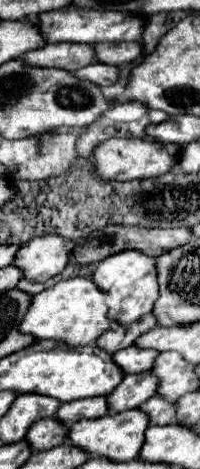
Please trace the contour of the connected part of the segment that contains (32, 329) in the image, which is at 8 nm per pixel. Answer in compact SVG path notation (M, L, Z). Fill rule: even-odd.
M69 278L61 280L55 286L33 296L21 324L19 332L31 334L35 340L59 340L71 348L93 344L105 330L113 326L113 320L107 318L109 306L113 304L113 296L95 288L89 278Z

